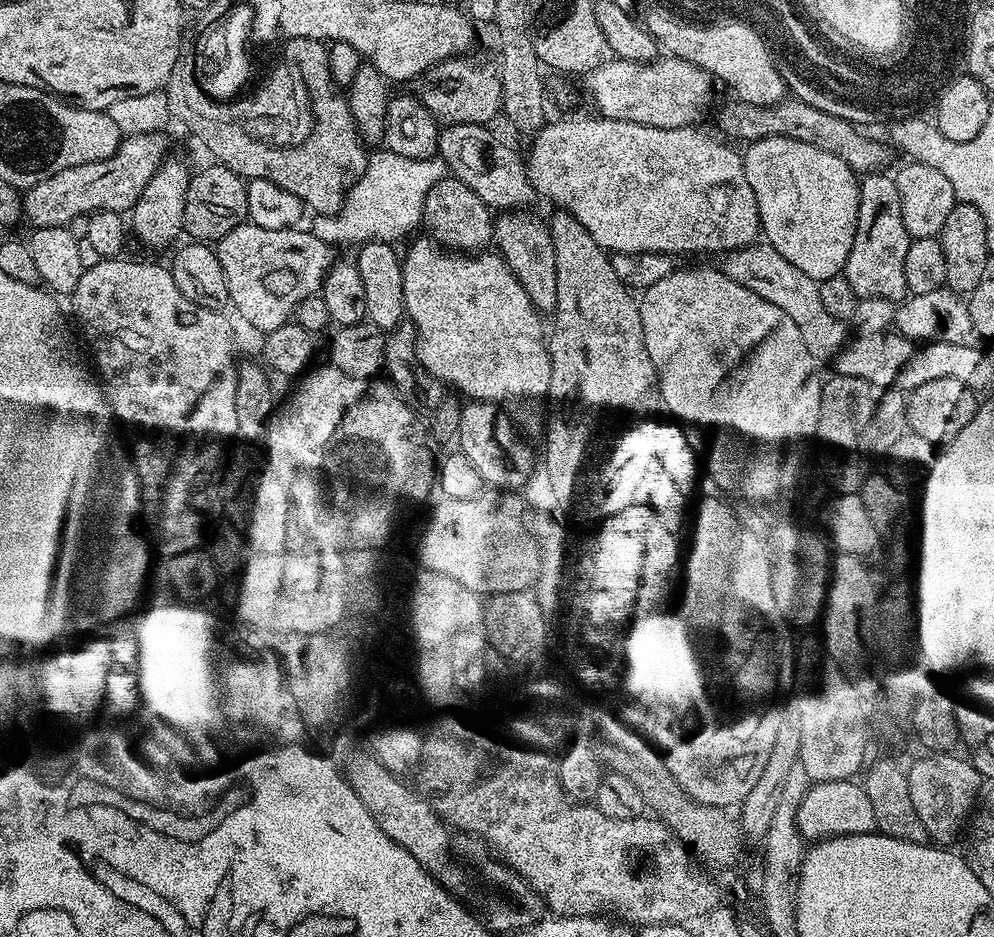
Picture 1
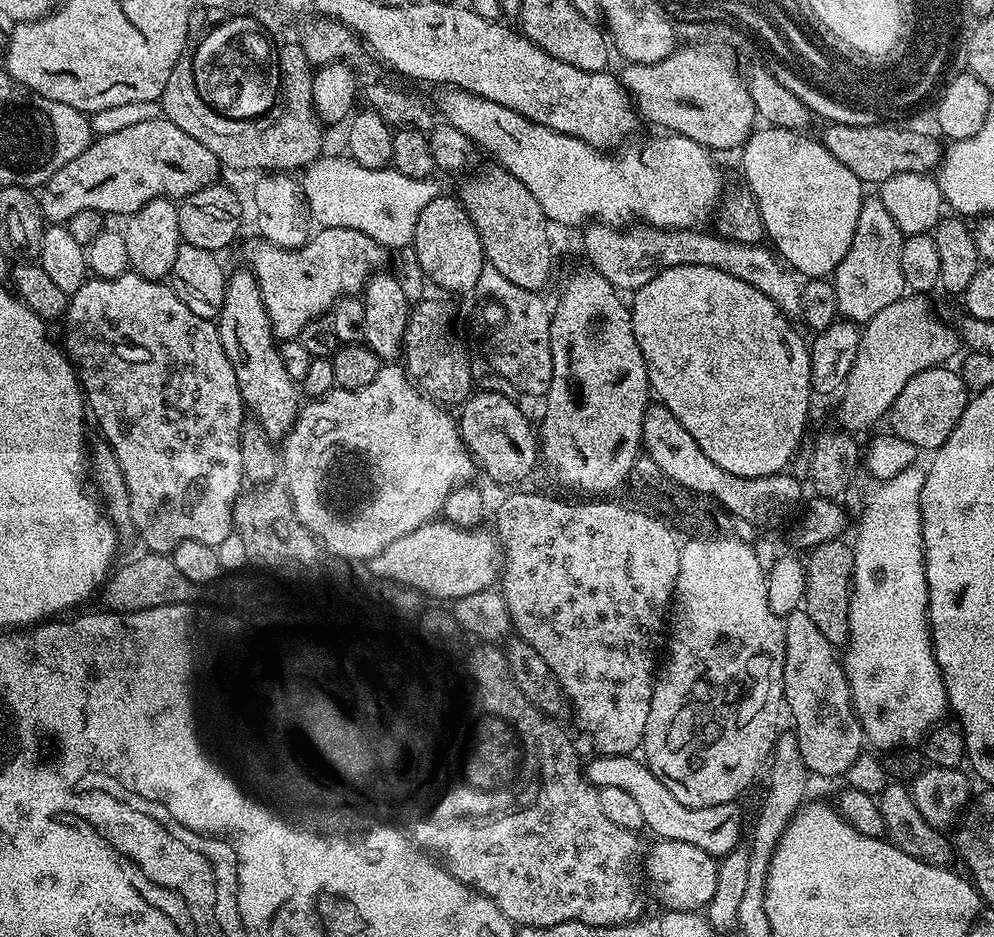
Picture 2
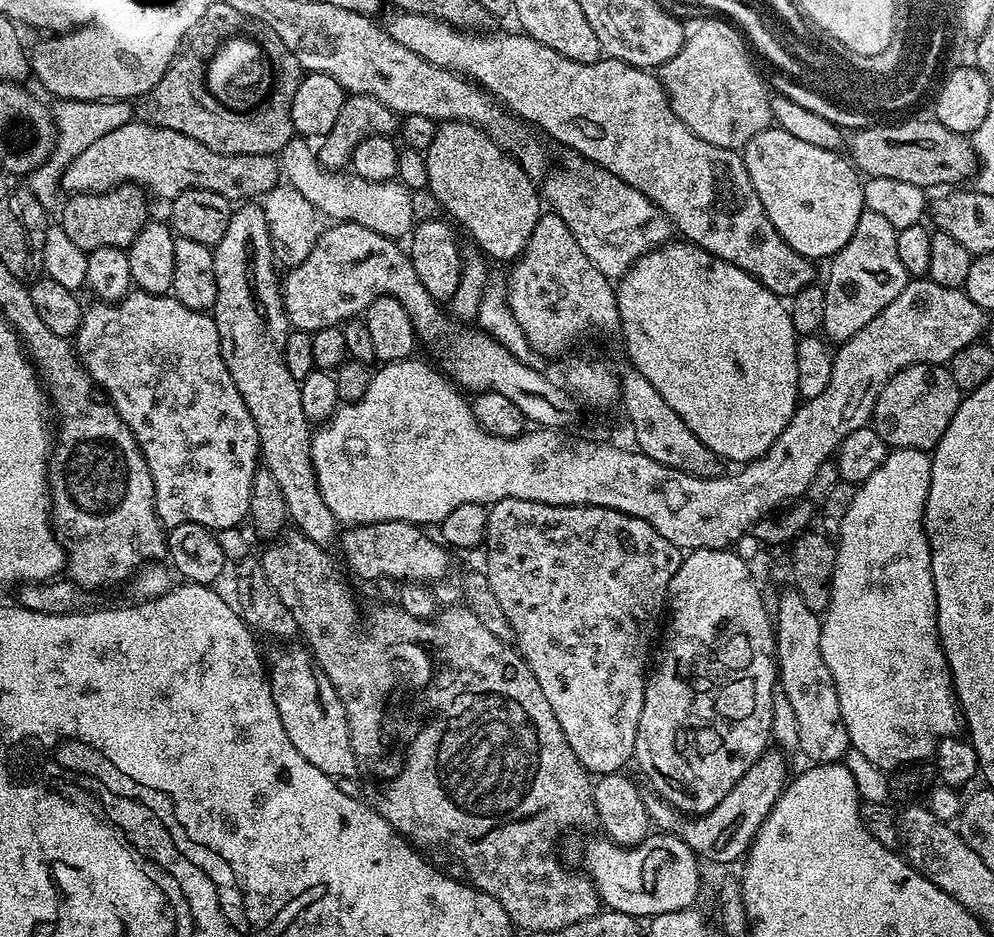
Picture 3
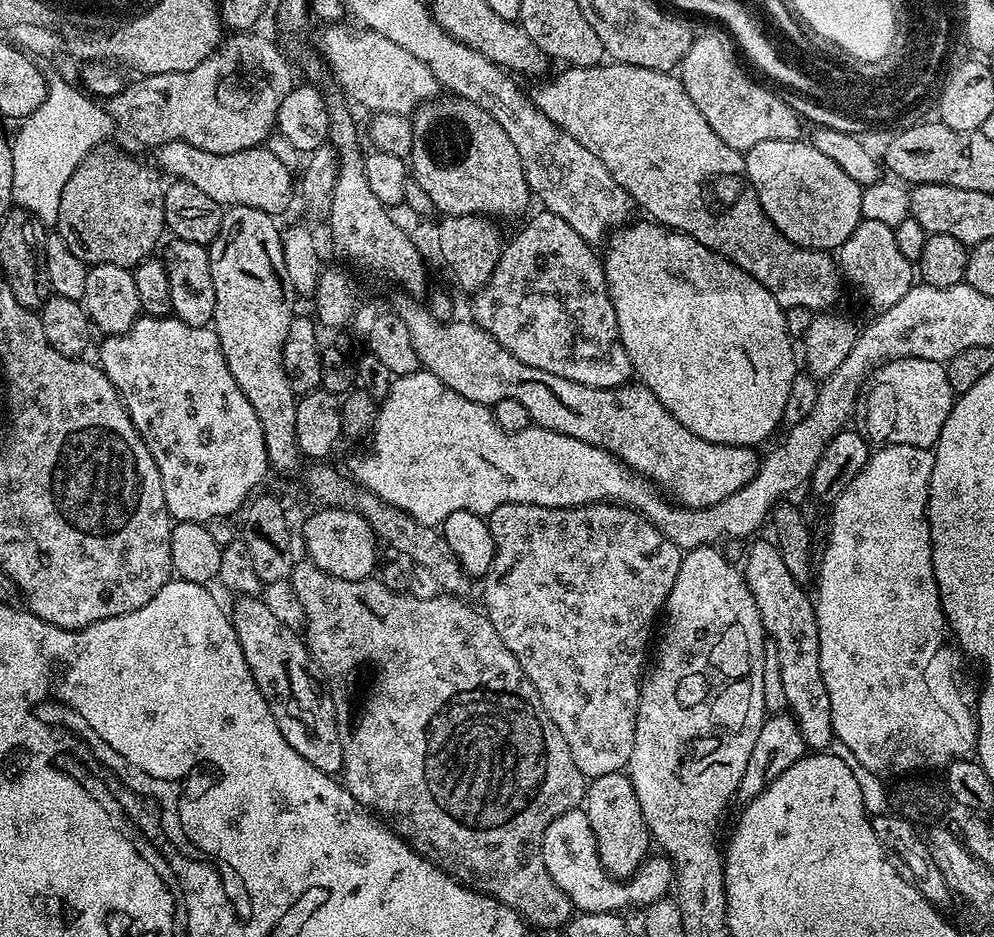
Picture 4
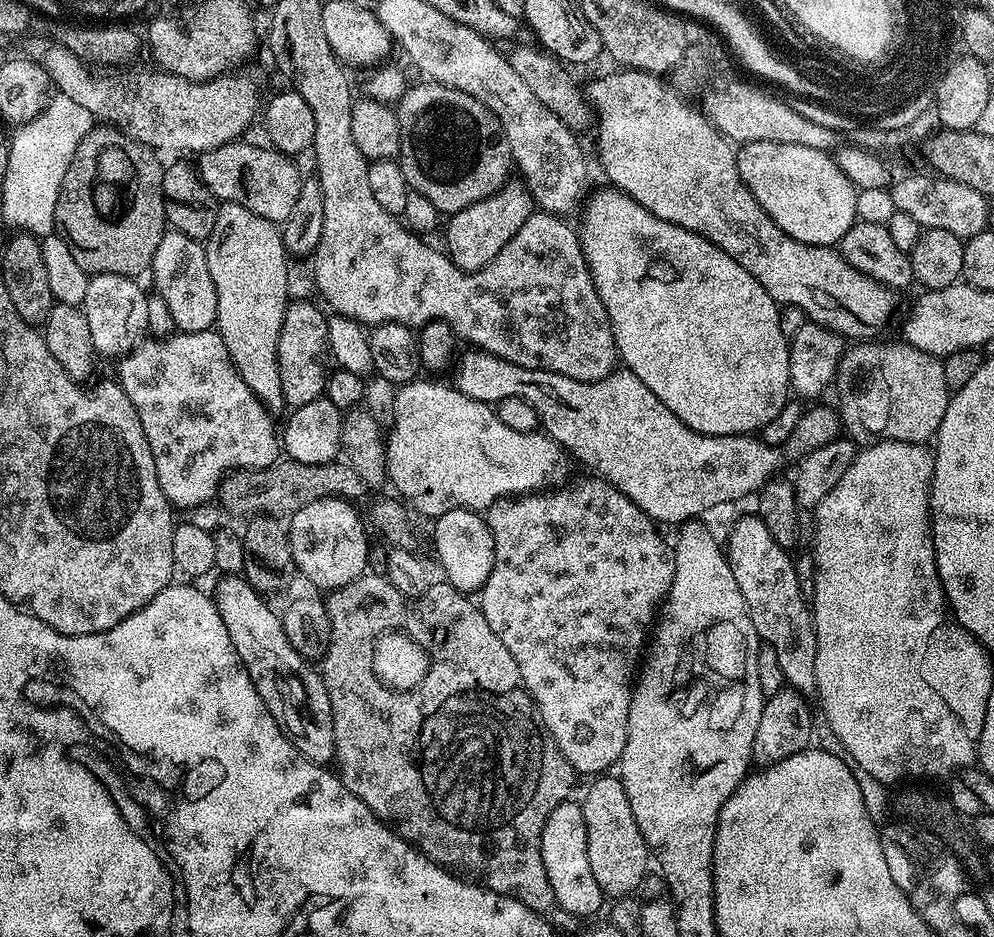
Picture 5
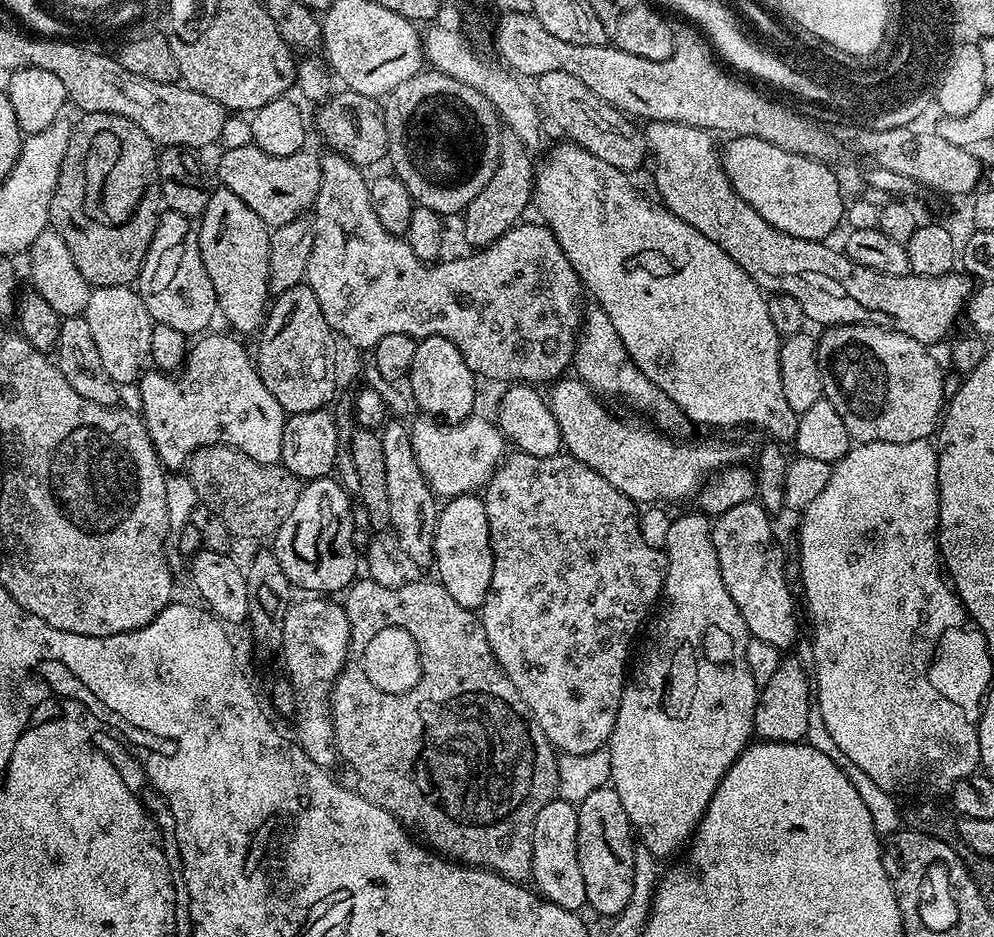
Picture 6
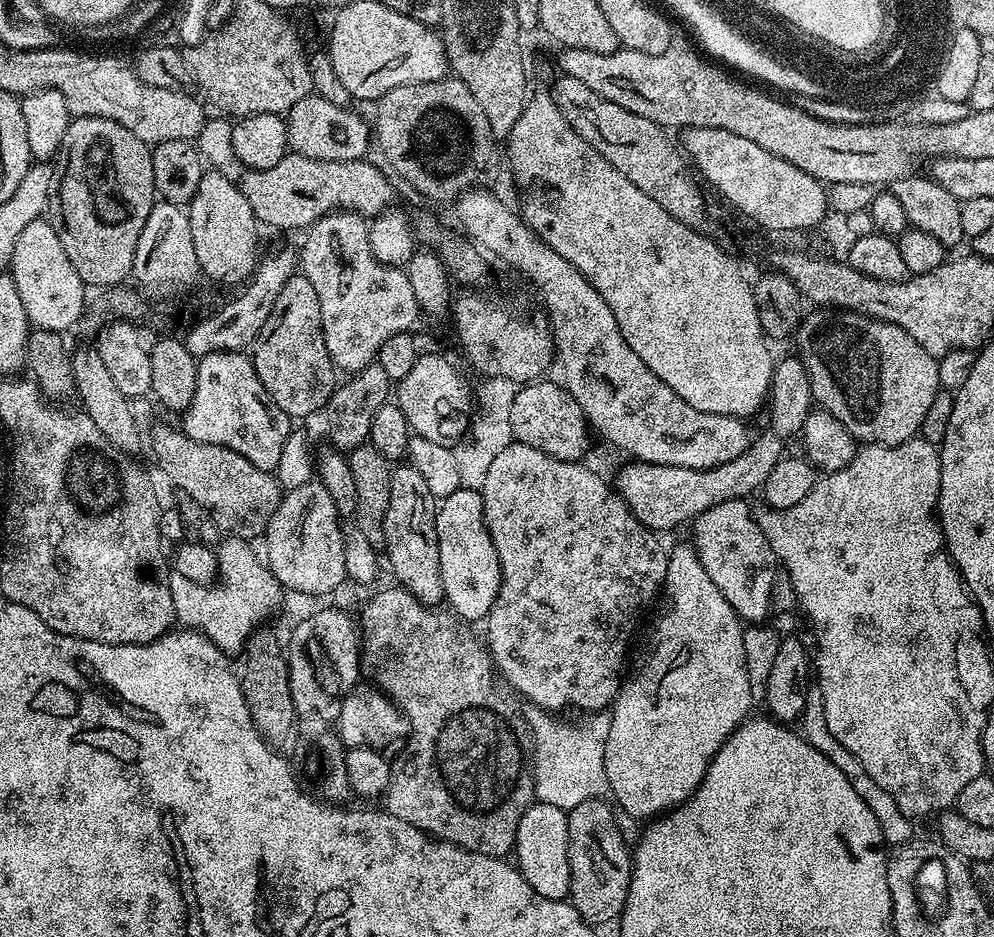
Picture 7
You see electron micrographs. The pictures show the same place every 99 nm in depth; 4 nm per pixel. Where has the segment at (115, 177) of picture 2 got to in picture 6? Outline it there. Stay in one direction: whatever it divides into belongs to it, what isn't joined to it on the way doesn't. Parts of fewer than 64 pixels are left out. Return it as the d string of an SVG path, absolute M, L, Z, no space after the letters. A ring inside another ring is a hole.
M248 144L220 152L220 181L226 190L238 194L269 229L282 226L305 215L315 205L320 185L320 156L301 150L288 157L267 156L258 147Z

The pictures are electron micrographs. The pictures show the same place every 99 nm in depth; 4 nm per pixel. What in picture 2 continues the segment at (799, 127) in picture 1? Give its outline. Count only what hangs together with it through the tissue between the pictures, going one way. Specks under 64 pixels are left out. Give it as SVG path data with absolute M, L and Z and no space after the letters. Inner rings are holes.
M831 122L824 126L824 133L818 136L820 143L865 186L878 186L886 178L894 178L894 174L931 173L939 167L942 159L941 141L924 130L915 132L912 128L898 128L902 126L850 126Z

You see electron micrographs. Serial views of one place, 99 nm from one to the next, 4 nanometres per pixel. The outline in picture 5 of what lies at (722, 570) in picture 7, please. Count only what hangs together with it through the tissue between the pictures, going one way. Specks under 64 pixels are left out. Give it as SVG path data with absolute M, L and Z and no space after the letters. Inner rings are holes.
M751 514L751 515L752 516L744 516L744 517L741 518L741 520L734 521L733 524L732 524L732 529L730 529L729 532L728 532L728 544L727 544L727 540L726 540L726 555L728 557L728 565L730 566L730 570L734 570L734 582L738 582L738 590L742 590L742 598L746 598L746 606L750 610L750 618L754 622L754 630L756 631L756 633L758 633L760 635L761 641L763 641L763 643L768 644L774 650L774 654L776 655L776 667L778 669L779 675L781 677L783 677L783 679L784 679L784 676L785 676L785 678L788 679L788 680L785 680L785 681L787 681L787 683L789 685L791 685L791 687L795 688L797 692L799 692L801 694L815 693L815 691L816 691L816 675L814 674L814 658L816 657L816 625L813 624L813 622L812 622L812 613L810 611L809 601L806 599L806 592L805 592L805 600L804 600L804 592L803 592L802 589L800 589L800 576L799 576L798 573L796 573L796 568L795 568L794 565L792 565L791 558L788 557L789 553L786 551L785 548L783 548L783 546L781 546L781 544L779 544L778 542L774 542L774 538L770 534L770 530L766 530L766 522L762 522L760 520L759 515L756 515L756 514Z

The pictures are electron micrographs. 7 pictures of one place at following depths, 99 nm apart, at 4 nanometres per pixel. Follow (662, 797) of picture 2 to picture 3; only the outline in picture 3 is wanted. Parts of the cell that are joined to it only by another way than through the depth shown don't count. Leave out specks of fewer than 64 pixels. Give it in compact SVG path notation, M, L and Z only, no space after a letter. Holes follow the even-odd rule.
M780 750L763 752L754 762L754 766L750 766L750 770L746 770L746 774L738 778L734 790L730 790L730 794L726 794L726 798L722 798L722 802L718 802L718 806L714 806L714 810L709 812L681 814L655 792L645 791L644 805L648 819L655 827L656 824L660 827L657 829L661 833L676 836L686 842L686 846L690 846L690 850L701 861L714 863L744 860L752 846L752 839L758 834L774 802L778 802L781 792L784 791L790 774L787 758L789 757Z

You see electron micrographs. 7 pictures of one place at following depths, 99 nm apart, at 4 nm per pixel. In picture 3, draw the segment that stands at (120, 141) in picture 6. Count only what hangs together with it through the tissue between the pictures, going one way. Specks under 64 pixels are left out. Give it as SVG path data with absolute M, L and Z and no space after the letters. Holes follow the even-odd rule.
M120 186L110 192L81 192L69 195L67 199L68 201L64 204L64 213L58 220L59 227L64 228L67 236L87 253L104 246L128 249L134 242L134 238L138 238L138 234L150 220L148 216L149 197L136 186Z

